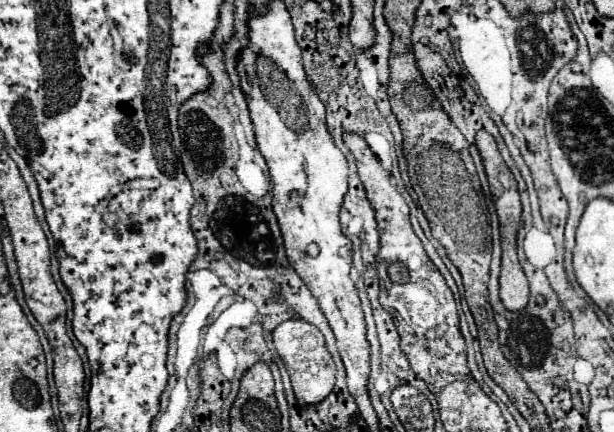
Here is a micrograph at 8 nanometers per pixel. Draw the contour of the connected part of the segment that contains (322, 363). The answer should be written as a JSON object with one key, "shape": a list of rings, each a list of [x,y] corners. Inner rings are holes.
{"shape":[[[288,319],[272,331],[272,337],[276,351],[290,373],[296,399],[324,399],[332,391],[336,377],[336,363],[324,345],[324,335],[306,321]]]}

